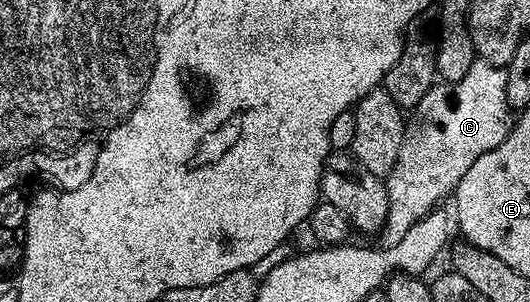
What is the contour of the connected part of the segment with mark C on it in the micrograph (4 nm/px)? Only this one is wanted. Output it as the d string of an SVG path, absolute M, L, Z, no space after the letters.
M477 59L471 69L467 69L467 77L463 77L454 83L435 85L419 101L415 108L417 120L410 122L407 127L407 134L399 161L395 161L395 169L385 179L387 189L387 221L379 232L379 243L382 247L394 247L403 241L403 233L415 225L429 211L434 210L445 198L452 196L456 192L461 178L483 153L498 147L509 135L511 126L511 108L507 101L507 70L504 67L491 65L485 59Z

